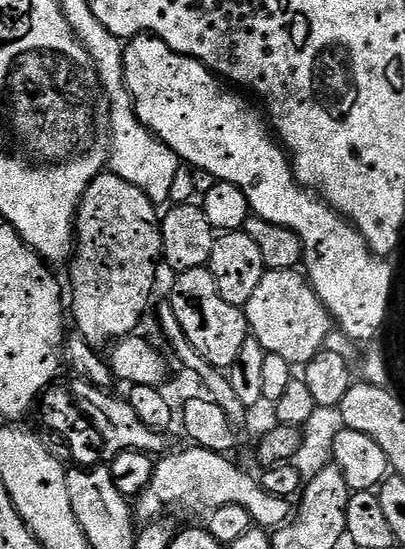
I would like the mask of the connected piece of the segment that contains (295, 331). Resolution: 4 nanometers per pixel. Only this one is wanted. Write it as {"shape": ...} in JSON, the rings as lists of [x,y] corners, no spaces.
{"shape":[[[270,269],[264,272],[262,283],[258,283],[250,303],[246,303],[242,308],[248,320],[251,336],[256,338],[264,352],[279,355],[294,367],[303,367],[310,359],[314,359],[314,355],[323,349],[326,335],[334,327],[332,314],[318,299],[307,276],[296,269]]]}

